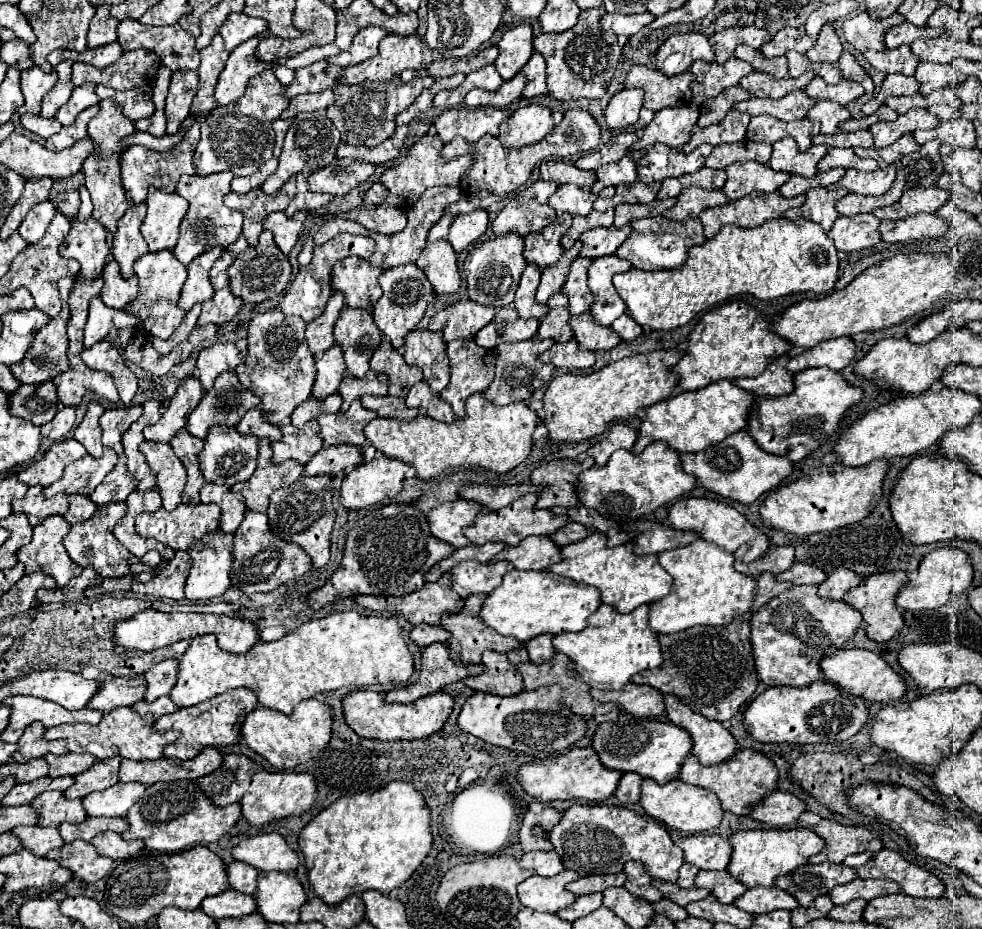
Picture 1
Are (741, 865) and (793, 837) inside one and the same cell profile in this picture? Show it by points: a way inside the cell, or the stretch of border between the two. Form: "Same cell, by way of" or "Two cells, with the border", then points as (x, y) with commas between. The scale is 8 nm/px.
Same cell, by way of (755, 856)

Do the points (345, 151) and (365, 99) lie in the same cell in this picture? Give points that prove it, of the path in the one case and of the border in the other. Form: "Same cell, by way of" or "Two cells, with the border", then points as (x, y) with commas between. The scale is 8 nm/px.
Two cells, with the border (340, 145), (362, 145), (367, 147), (379, 146), (380, 144), (382, 144), (382, 142), (389, 140), (394, 135), (397, 126)

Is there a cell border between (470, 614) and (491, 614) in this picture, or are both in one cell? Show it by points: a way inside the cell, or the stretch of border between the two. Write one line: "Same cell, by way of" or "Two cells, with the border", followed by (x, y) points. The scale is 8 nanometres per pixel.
Two cells, with the border (487, 595), (486, 601), (483, 603), (481, 619), (490, 628), (496, 630), (496, 632), (504, 636), (513, 636), (515, 639), (525, 643)

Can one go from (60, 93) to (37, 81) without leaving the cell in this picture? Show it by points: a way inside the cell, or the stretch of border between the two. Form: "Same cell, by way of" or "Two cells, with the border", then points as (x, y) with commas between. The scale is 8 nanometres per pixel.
Two cells, with the border (40, 115), (43, 97), (48, 92), (50, 92), (52, 88), (54, 88), (56, 82), (58, 81), (56, 71), (53, 71)

